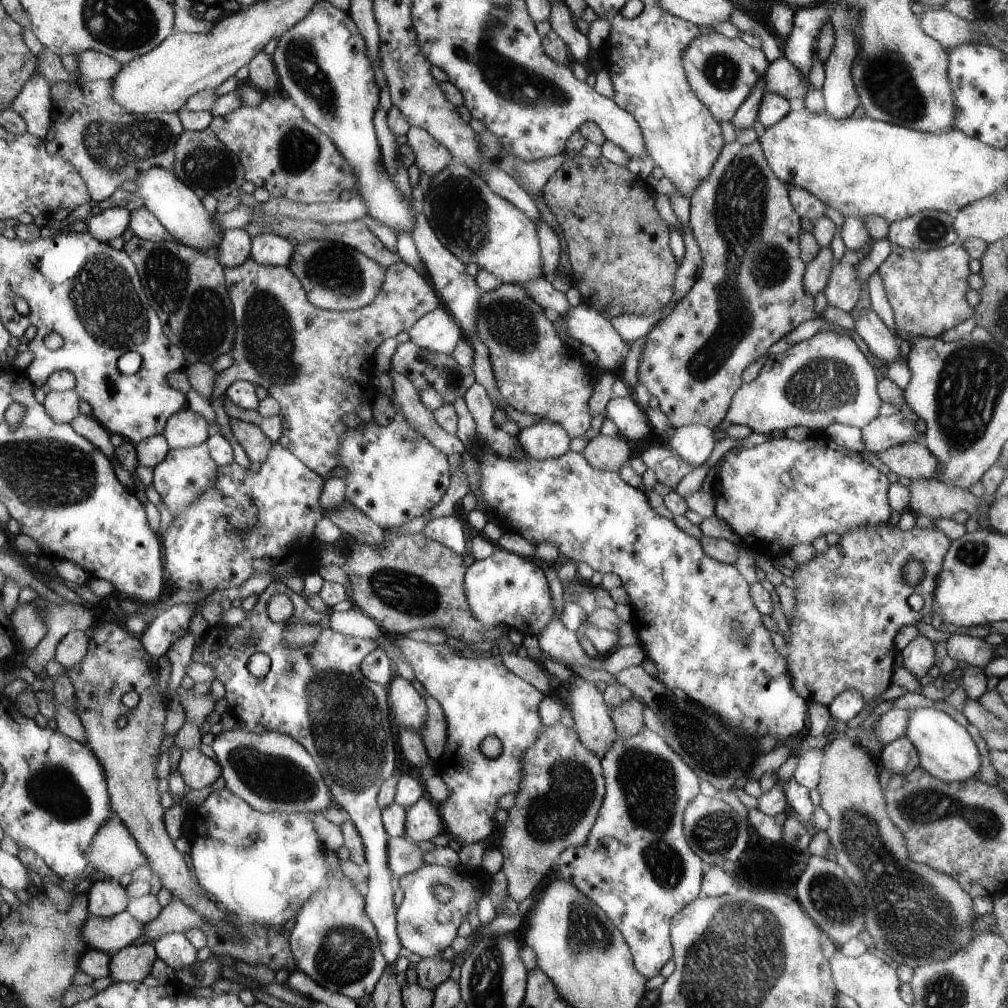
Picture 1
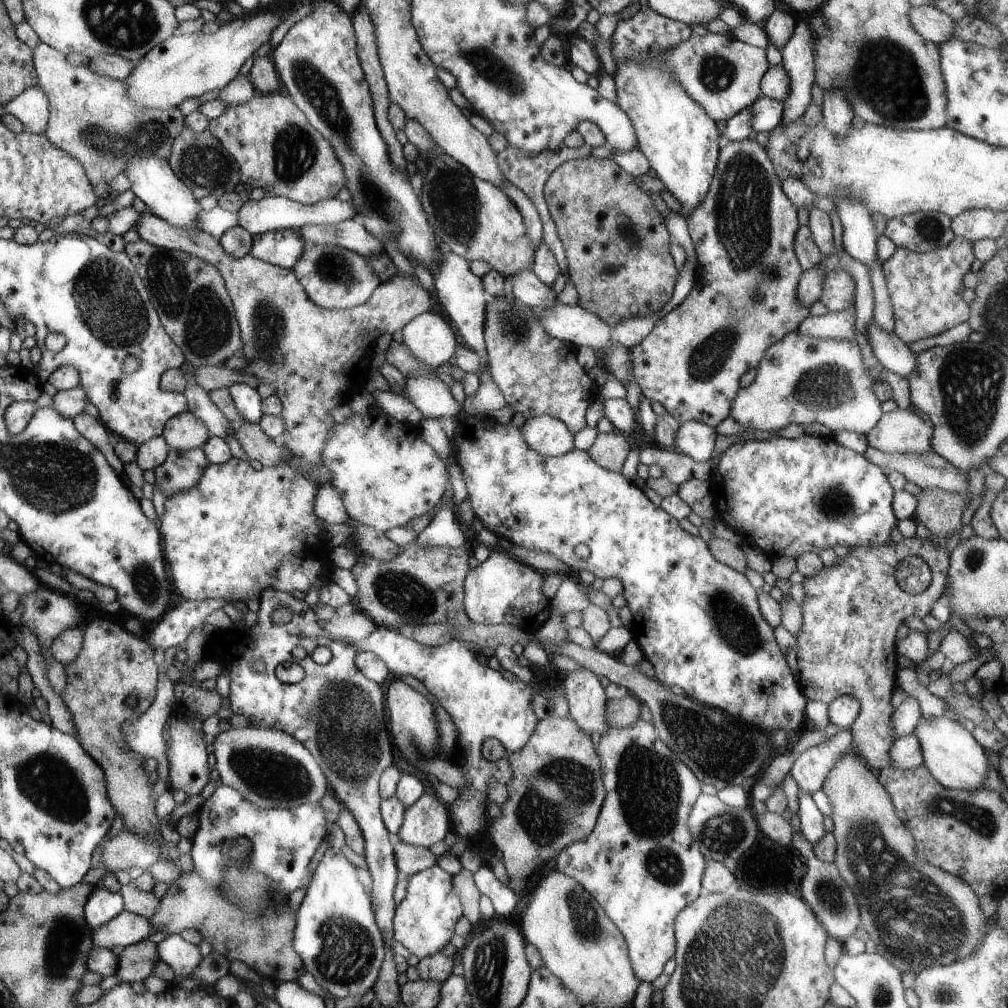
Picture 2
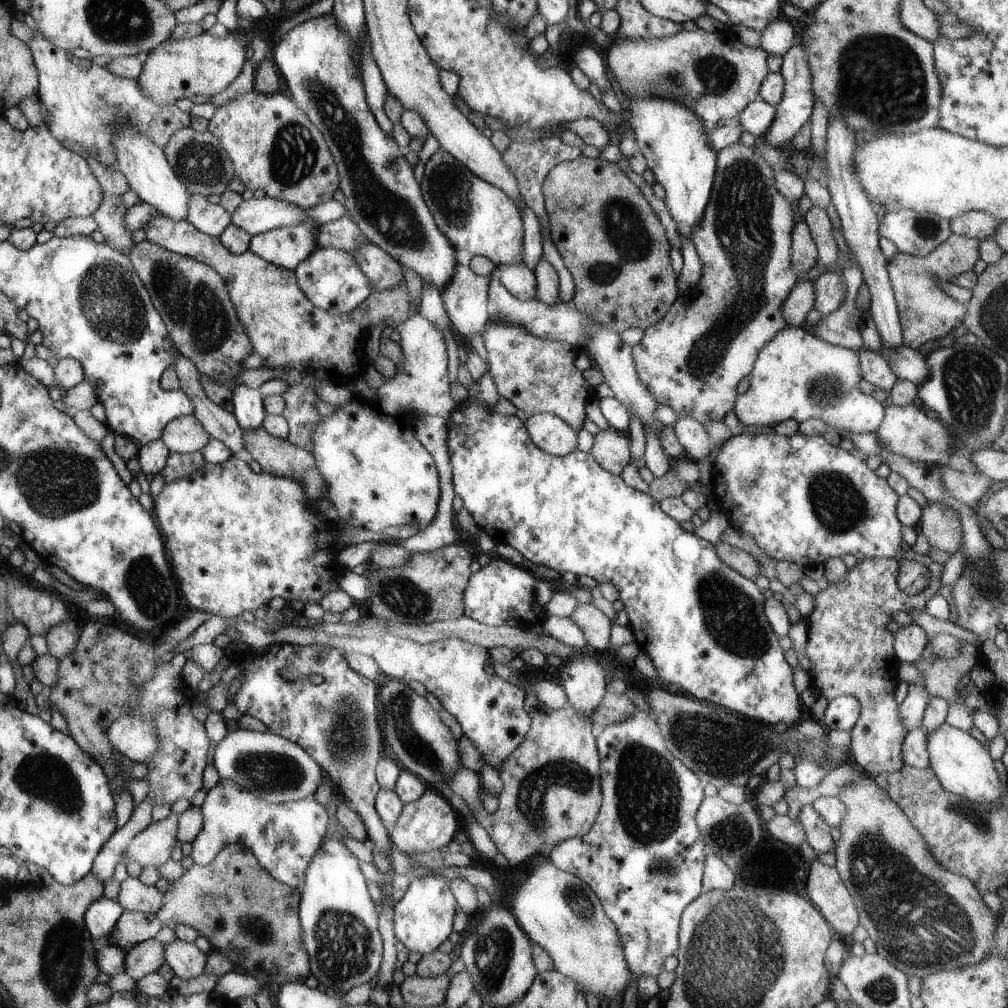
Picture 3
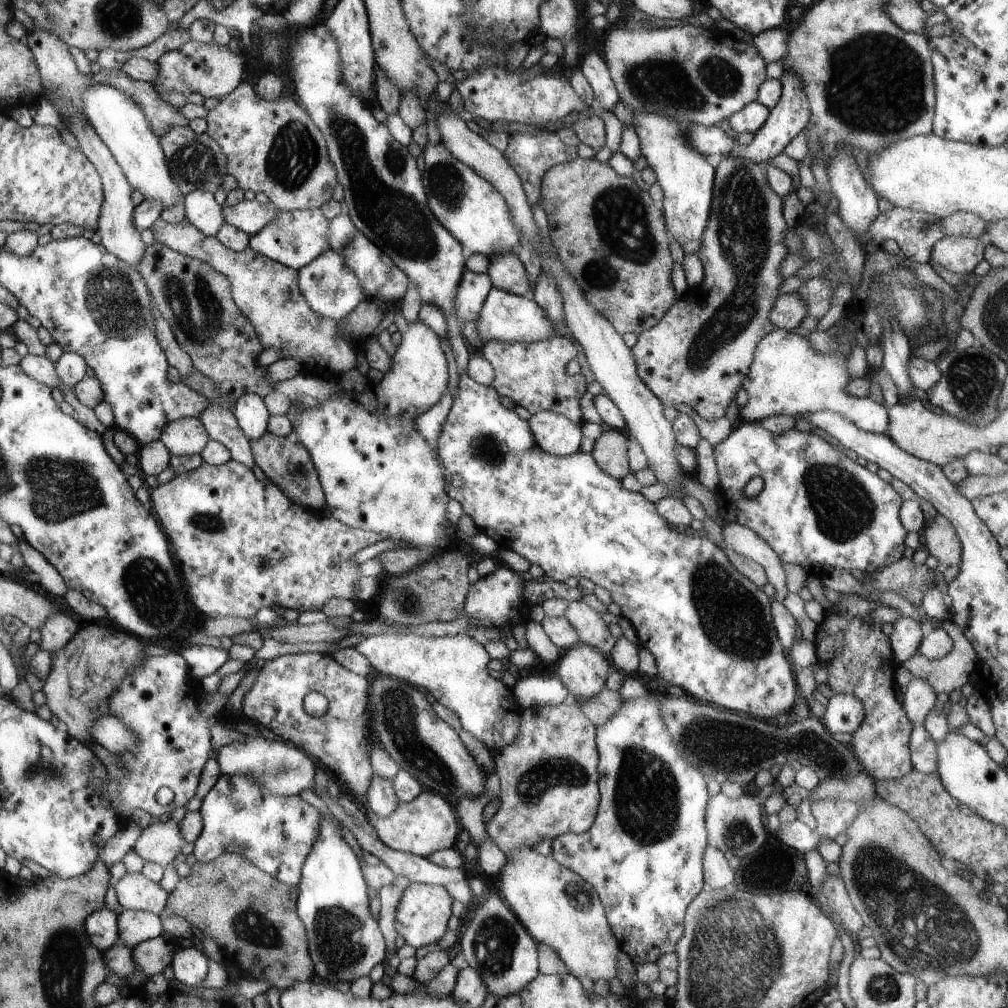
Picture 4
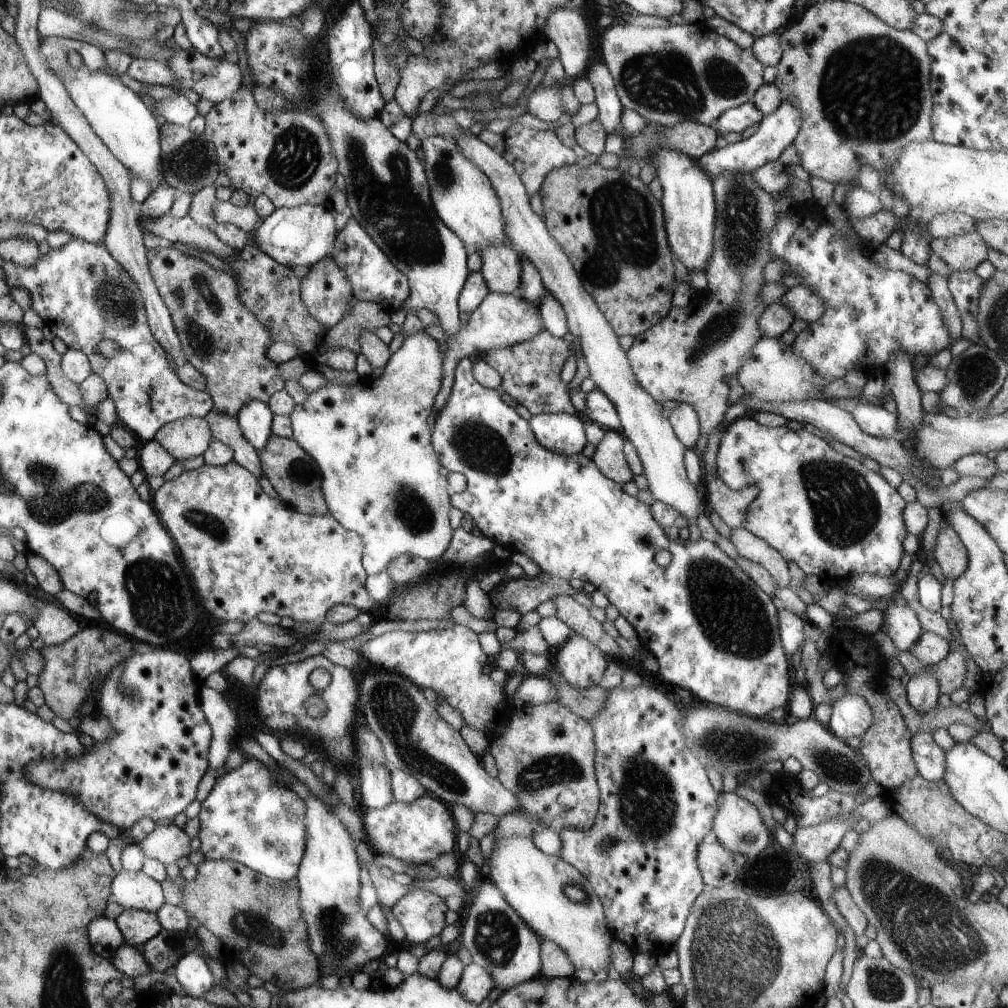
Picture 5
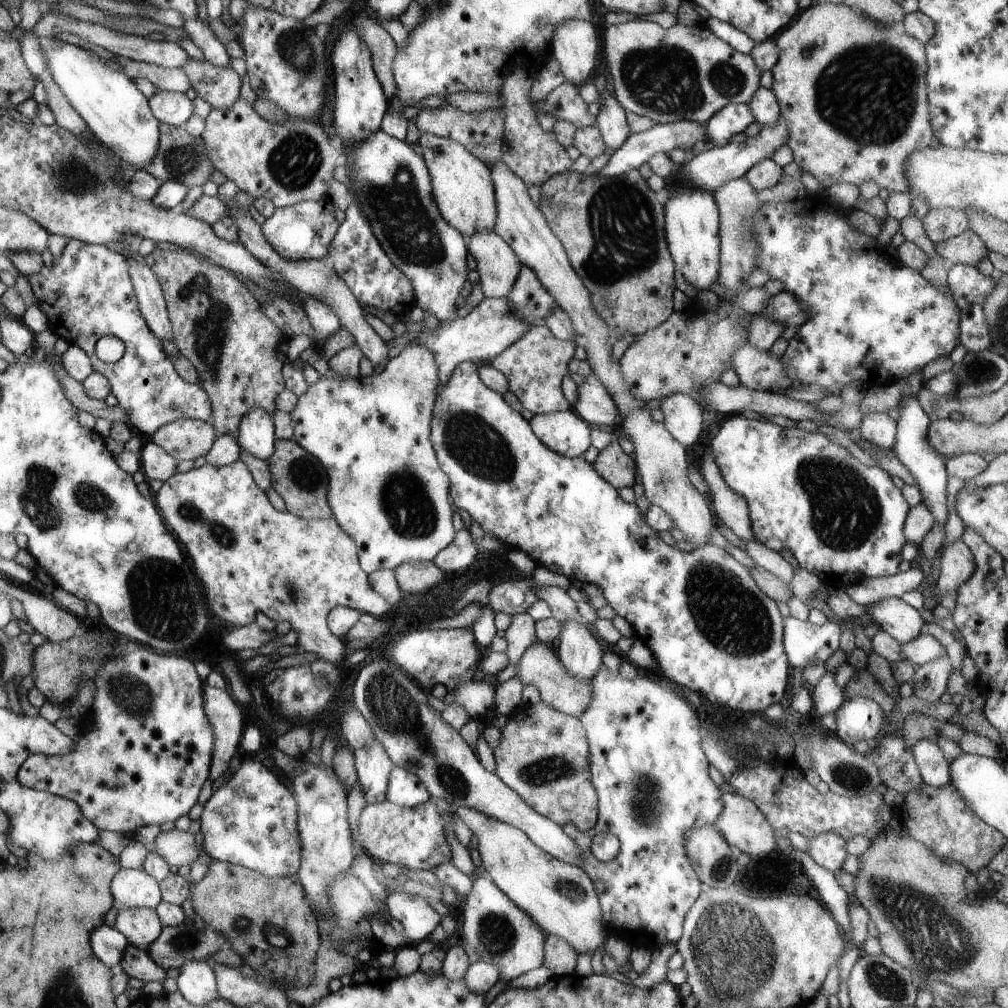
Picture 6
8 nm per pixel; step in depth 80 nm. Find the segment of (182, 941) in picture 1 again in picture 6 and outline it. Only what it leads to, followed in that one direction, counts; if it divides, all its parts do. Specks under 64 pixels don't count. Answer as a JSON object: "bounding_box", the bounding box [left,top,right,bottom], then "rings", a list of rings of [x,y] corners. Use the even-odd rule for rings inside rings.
{"bounding_box":[177,961,220,1007],"rings":[[[188,961],[180,967],[177,986],[191,1003],[199,1007],[220,998],[218,978],[208,961]]]}

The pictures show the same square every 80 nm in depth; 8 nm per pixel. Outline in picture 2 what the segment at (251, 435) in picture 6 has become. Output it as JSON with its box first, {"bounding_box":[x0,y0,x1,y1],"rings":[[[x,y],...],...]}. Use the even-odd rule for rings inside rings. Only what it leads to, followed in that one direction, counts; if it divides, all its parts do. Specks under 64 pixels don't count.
{"bounding_box":[227,383,265,424],"rings":[[[244,383],[232,384],[227,390],[230,392],[238,414],[242,416],[246,424],[258,424],[262,420],[265,416],[264,400],[260,392],[256,390],[255,384],[253,386]]]}

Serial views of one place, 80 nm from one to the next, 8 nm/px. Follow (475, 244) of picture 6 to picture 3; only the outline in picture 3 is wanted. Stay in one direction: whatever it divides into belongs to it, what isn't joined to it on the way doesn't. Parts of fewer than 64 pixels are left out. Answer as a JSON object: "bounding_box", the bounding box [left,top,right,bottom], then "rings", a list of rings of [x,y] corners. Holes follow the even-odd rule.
{"bounding_box":[493,262,536,300],"rings":[[[524,262],[495,266],[493,274],[512,296],[516,296],[519,300],[536,299],[534,272],[526,267]]]}

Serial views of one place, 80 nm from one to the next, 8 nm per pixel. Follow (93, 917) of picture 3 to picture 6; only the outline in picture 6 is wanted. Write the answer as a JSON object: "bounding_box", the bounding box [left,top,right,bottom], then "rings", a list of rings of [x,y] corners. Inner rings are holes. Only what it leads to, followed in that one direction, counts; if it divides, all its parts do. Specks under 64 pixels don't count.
{"bounding_box":[91,925,129,968],"rings":[[[98,925],[91,936],[93,953],[110,968],[124,960],[129,941],[115,926]]]}

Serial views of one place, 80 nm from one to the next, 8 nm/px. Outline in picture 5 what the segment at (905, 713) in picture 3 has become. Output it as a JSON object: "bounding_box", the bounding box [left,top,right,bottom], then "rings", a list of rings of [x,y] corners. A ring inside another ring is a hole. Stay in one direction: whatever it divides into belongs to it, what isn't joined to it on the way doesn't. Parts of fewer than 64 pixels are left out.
{"bounding_box":[905,671,941,713],"rings":[[[929,671],[910,677],[905,687],[908,702],[914,710],[927,713],[937,707],[941,695],[939,682]]]}

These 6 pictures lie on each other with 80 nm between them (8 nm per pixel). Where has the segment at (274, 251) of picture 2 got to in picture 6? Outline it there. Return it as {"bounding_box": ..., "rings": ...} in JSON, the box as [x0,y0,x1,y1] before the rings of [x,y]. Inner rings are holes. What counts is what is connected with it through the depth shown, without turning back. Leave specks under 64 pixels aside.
{"bounding_box":[261,200,338,261],"rings":[[[328,200],[300,201],[289,207],[275,208],[270,218],[261,225],[270,246],[286,260],[309,261],[328,258],[329,246],[338,230],[334,209]]]}

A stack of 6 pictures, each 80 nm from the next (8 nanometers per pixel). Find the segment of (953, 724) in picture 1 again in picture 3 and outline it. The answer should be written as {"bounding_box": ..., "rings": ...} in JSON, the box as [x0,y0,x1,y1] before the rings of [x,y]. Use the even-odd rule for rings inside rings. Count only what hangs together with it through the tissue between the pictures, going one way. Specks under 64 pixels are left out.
{"bounding_box":[928,722,1006,808],"rings":[[[944,722],[940,728],[928,734],[928,754],[931,770],[944,790],[978,804],[1006,808],[1001,799],[1005,786],[995,769],[994,760],[988,750],[974,740],[968,731],[962,731]]]}

